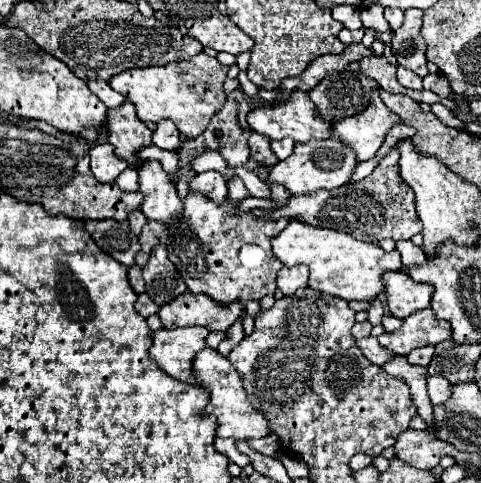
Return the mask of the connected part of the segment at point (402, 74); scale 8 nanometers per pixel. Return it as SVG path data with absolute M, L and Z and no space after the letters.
M397 66L397 80L399 80L399 84L401 84L403 88L411 88L411 90L423 90L421 78L419 78L415 72L411 72L411 70L403 68L403 66Z

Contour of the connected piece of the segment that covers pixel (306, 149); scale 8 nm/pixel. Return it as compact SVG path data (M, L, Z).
M339 138L309 140L305 144L297 144L295 152L287 160L277 162L271 168L271 180L275 180L277 184L283 184L291 194L311 194L321 188L333 190L347 184L355 172L355 166L357 166L355 152Z

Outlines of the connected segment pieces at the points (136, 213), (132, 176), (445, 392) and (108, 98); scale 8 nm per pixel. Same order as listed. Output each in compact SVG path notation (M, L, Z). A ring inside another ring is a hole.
M139 208L131 212L131 216L129 216L129 224L131 224L131 230L133 230L135 234L141 234L141 228L143 228L145 222L147 222L147 218L145 218L145 214L143 214Z
M127 168L119 174L117 178L117 186L125 192L135 192L139 190L139 176L137 176L137 170L135 168Z
M435 374L427 378L427 392L433 404L443 404L451 396L451 384L443 376Z
M93 80L93 82L89 82L89 88L91 88L91 92L93 92L95 96L99 96L99 100L101 100L107 108L115 108L115 106L123 104L123 100L125 100L123 94L115 92L107 82Z

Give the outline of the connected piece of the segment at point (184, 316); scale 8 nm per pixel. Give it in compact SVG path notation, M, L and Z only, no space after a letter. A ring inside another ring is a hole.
M185 292L183 296L177 296L177 300L163 304L159 318L165 328L183 328L197 324L205 326L207 330L229 330L241 312L243 306L237 300L229 306L223 306L207 294Z

